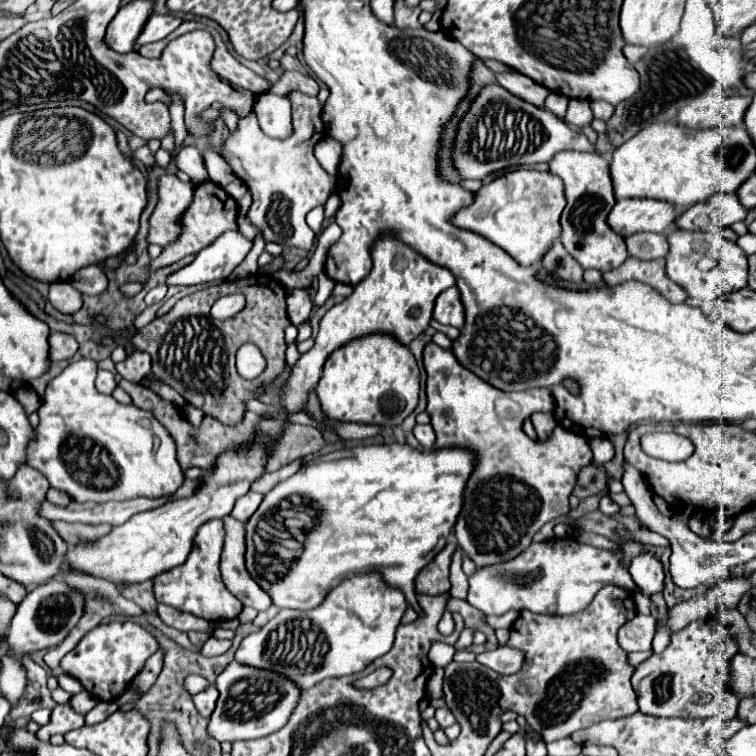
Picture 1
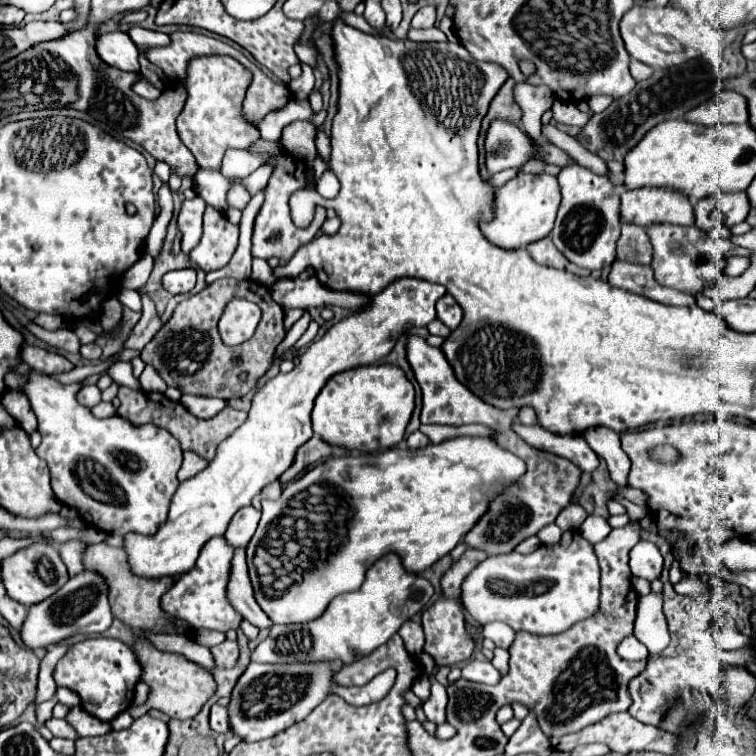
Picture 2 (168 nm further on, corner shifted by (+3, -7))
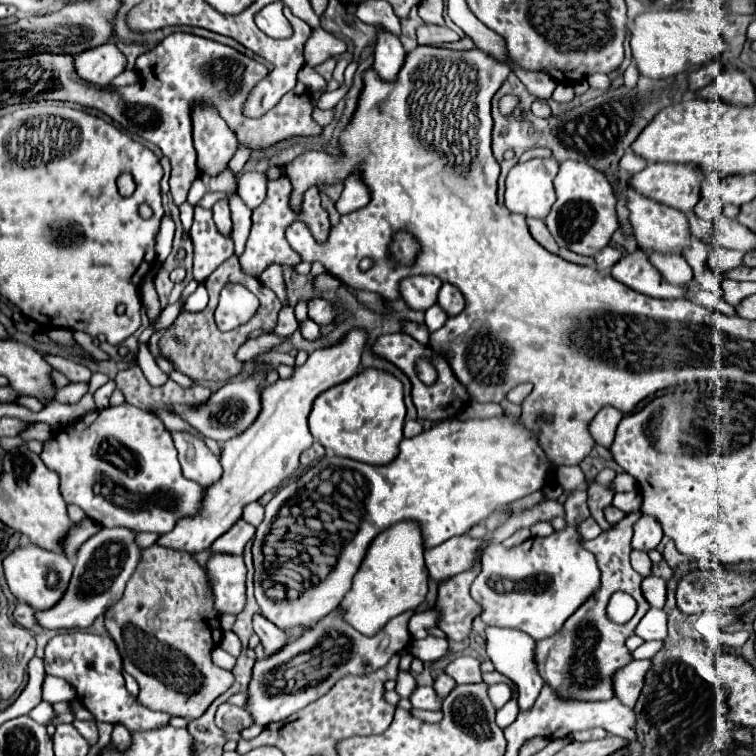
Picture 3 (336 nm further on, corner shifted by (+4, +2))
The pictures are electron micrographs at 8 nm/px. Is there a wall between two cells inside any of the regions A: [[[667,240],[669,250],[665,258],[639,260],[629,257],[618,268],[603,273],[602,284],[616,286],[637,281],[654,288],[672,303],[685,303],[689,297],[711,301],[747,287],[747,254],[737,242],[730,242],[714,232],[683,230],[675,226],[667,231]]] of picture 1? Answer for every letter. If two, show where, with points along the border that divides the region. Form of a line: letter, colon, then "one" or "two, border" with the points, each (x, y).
A: two, border (665, 258), (665, 273), (689, 296)

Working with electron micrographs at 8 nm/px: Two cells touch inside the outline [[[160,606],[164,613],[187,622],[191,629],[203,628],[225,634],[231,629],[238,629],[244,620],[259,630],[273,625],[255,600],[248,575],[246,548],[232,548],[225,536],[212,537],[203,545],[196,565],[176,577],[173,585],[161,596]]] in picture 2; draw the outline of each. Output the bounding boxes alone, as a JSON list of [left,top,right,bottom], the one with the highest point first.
[[160,536,244,634],[226,546,273,630]]

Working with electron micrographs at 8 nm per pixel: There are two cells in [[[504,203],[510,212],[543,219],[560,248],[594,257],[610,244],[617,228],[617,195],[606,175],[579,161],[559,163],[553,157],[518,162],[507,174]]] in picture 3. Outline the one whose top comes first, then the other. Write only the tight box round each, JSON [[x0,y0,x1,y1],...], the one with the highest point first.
[[504,157,560,219],[543,161,617,257]]

